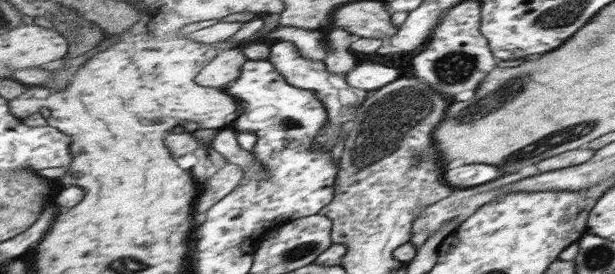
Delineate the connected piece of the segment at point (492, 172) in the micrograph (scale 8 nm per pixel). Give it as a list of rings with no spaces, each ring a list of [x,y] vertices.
[[[469,164],[469,166],[459,166],[453,170],[445,170],[445,182],[453,188],[471,188],[471,186],[481,186],[485,182],[491,182],[499,176],[497,166],[489,164]]]

